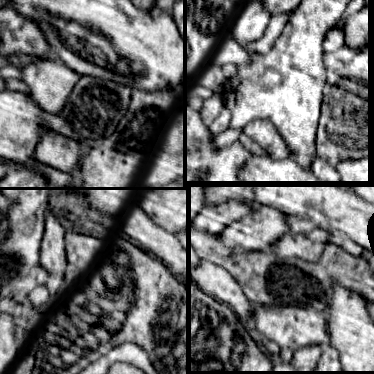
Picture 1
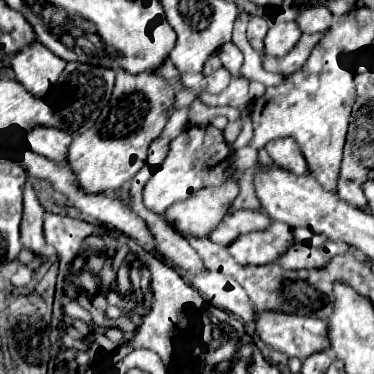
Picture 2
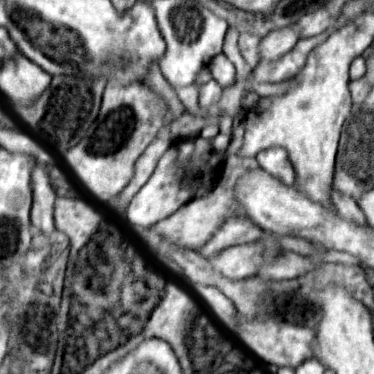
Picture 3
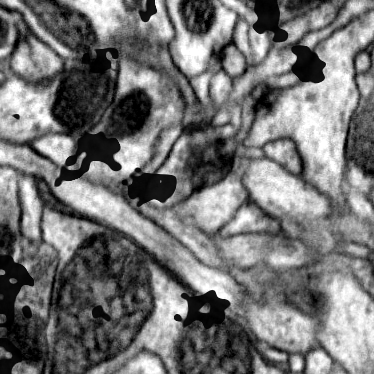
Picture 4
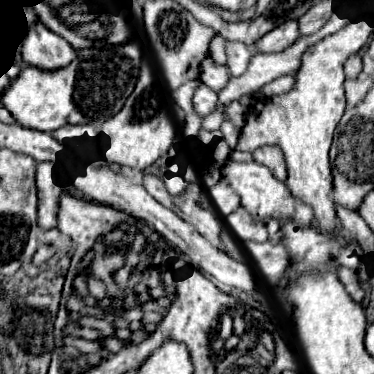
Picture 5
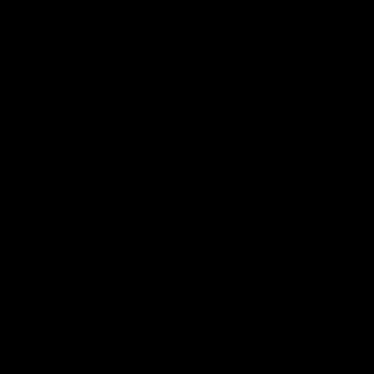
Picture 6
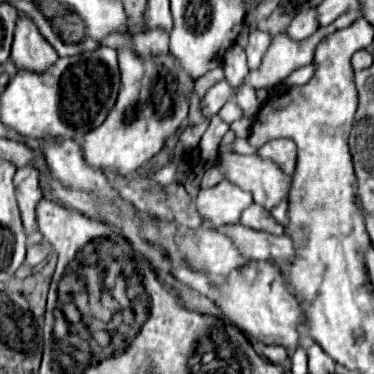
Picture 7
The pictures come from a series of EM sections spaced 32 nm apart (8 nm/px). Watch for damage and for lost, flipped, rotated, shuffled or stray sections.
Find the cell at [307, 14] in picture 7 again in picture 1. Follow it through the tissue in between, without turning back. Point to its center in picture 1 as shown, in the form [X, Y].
[253, 22]

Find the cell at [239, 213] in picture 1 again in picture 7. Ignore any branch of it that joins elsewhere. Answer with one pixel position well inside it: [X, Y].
[259, 218]

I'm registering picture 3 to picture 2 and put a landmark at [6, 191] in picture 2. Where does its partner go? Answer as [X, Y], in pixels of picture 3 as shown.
[16, 180]

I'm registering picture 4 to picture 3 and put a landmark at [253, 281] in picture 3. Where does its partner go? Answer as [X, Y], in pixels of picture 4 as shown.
[264, 269]

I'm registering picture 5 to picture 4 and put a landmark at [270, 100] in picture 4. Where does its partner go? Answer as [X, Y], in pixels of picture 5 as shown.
[257, 108]

